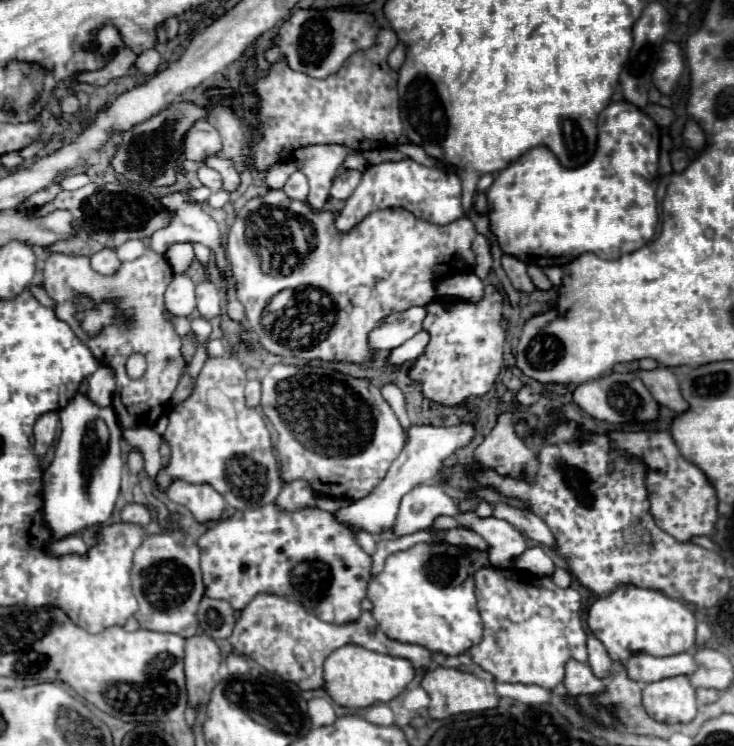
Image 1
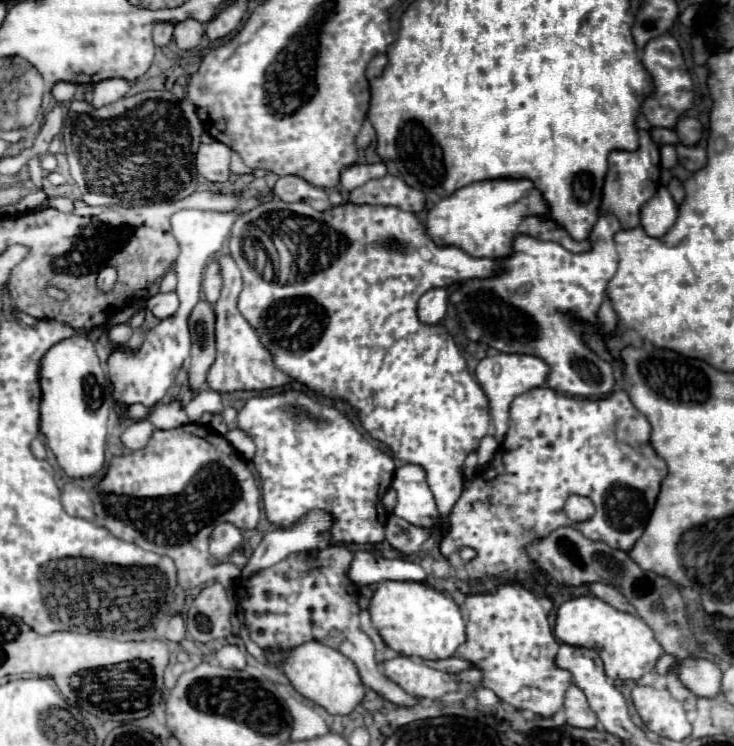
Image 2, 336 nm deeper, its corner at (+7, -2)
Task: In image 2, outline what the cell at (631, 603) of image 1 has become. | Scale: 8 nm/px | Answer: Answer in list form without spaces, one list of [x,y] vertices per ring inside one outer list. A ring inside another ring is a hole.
[[[579,596],[563,602],[557,608],[555,636],[569,646],[583,646],[595,650],[603,664],[605,674],[611,680],[639,680],[643,674],[655,668],[661,656],[661,646],[653,636],[653,630],[639,618],[627,612],[619,612],[597,596]]]

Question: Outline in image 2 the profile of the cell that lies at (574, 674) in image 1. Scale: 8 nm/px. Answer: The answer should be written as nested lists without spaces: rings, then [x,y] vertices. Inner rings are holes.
[[[575,684],[565,694],[565,714],[567,714],[569,726],[575,726],[575,728],[597,726],[597,714],[589,708],[585,694]]]

